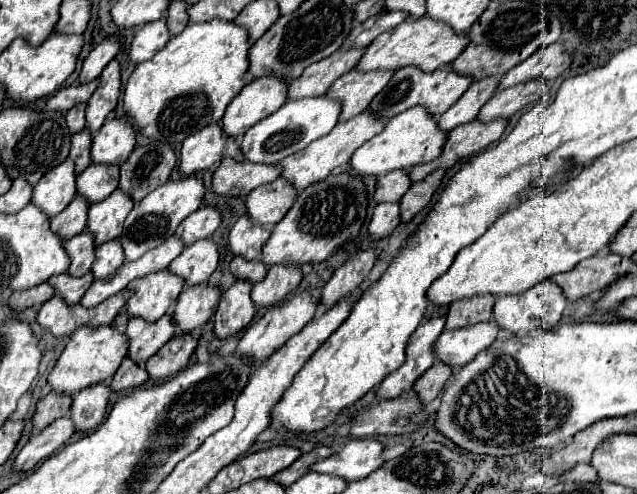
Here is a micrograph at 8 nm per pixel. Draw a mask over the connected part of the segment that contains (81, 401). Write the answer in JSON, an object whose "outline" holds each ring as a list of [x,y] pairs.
{"outline":[[[105,381],[101,385],[91,385],[73,397],[71,419],[75,421],[77,431],[91,431],[103,421],[109,405],[109,395],[109,381]]]}

